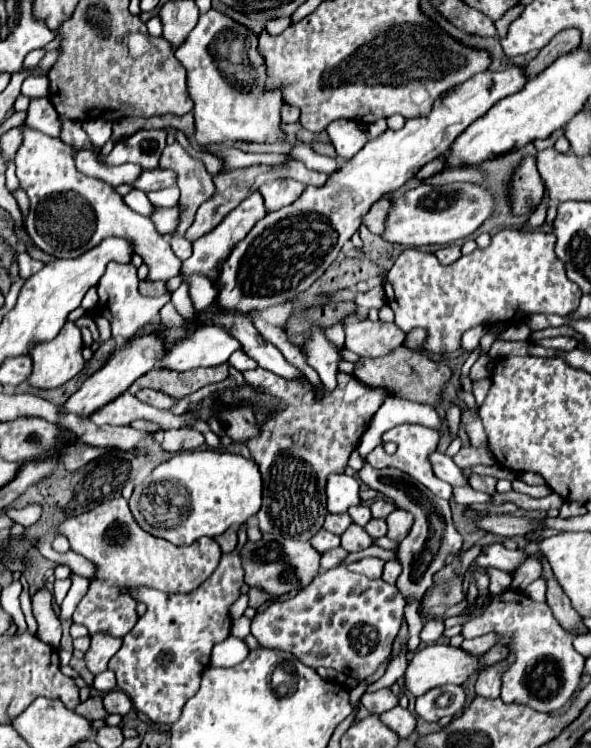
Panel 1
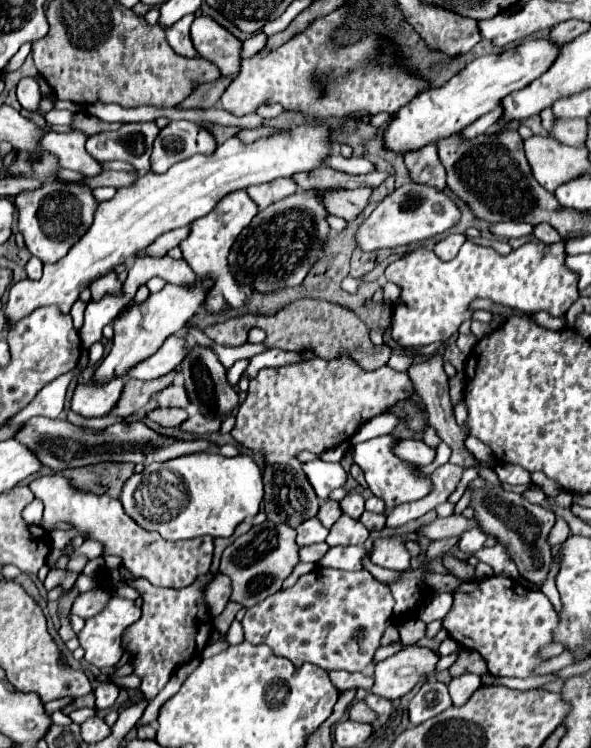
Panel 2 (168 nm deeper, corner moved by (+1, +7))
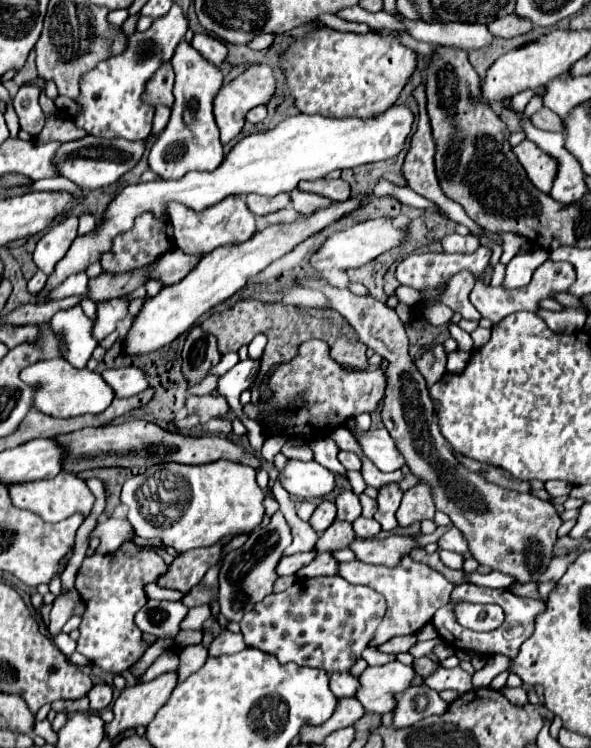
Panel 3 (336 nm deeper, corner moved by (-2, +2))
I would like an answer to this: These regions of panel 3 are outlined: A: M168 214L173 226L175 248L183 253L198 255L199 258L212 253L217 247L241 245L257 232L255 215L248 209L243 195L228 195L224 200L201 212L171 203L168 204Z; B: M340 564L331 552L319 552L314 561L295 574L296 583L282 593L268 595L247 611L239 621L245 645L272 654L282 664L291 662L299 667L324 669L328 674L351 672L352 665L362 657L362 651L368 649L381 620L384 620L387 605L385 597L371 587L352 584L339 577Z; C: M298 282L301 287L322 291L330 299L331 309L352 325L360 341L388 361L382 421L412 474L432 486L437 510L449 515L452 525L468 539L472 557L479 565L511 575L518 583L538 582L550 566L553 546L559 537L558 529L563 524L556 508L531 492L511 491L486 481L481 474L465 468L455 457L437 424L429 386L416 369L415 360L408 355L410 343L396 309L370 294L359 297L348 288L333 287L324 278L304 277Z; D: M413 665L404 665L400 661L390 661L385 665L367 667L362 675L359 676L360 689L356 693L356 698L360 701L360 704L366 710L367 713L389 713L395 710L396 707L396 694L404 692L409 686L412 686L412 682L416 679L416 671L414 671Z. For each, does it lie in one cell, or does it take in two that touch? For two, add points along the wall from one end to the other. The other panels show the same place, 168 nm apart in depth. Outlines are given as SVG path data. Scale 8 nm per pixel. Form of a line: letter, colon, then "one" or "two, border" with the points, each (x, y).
A: one
B: two, border (337, 575), (317, 576), (297, 578)
C: one
D: one

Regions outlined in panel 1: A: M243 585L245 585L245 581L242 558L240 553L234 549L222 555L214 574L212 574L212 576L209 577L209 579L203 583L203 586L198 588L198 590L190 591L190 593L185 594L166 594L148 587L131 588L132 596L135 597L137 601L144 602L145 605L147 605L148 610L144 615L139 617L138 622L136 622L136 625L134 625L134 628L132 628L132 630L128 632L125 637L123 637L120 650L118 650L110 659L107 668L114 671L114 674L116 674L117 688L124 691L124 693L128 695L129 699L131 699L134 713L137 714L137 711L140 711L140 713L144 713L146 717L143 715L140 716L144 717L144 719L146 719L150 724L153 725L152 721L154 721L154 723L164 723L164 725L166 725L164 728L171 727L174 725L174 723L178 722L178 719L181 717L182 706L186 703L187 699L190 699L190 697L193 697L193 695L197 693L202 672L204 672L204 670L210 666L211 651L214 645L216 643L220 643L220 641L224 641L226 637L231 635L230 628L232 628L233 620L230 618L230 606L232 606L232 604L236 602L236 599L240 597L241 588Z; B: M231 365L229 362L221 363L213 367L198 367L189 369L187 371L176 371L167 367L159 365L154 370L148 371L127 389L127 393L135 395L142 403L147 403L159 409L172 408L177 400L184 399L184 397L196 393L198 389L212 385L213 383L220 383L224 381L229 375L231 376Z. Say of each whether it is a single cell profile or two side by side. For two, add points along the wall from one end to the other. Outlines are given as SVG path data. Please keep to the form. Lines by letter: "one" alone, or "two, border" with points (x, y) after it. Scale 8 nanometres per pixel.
A: one
B: two, border (135, 394), (140, 388), (149, 387), (161, 390), (176, 400)

